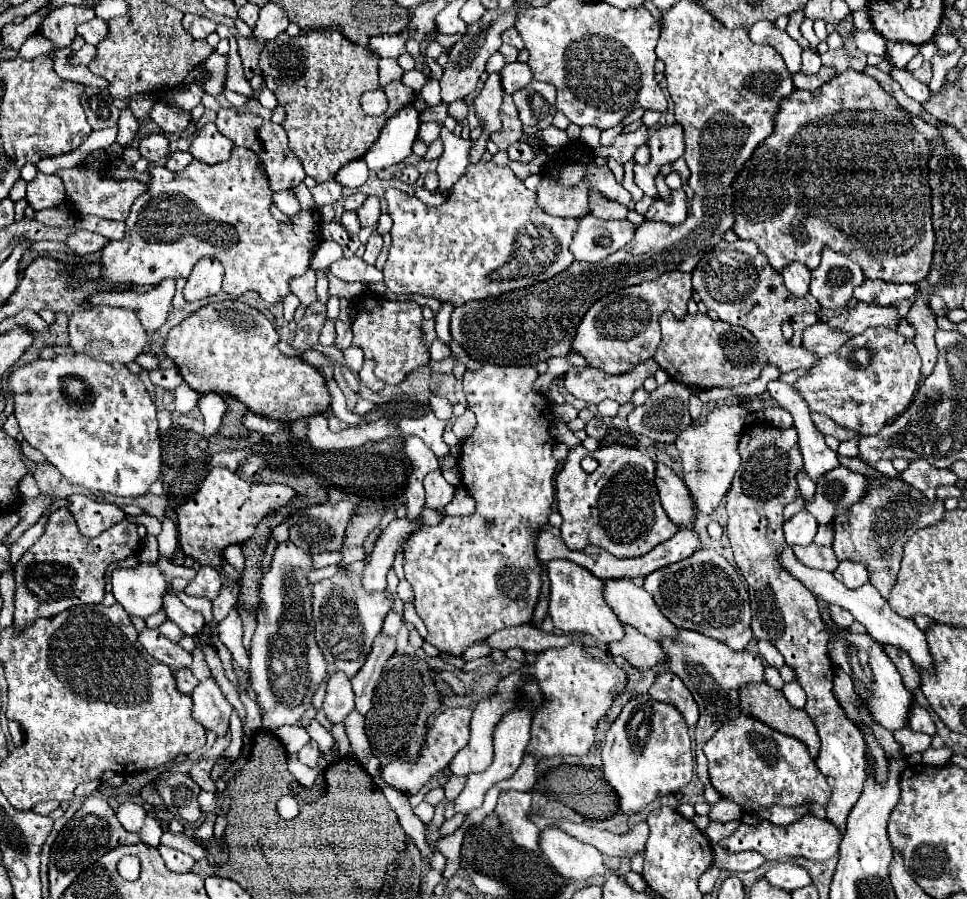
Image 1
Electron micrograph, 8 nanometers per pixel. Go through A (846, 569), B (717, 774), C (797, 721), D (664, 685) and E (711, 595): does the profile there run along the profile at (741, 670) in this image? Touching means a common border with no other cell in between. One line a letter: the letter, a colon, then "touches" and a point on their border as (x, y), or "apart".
A: apart
B: touches (719, 726)
C: touches (739, 691)
D: touches (688, 691)
E: touches (713, 638)

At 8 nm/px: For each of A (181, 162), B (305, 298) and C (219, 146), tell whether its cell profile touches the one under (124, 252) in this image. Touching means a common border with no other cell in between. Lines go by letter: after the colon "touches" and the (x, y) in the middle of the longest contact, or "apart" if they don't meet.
A: touches (177, 171)
B: touches (297, 277)
C: touches (215, 163)

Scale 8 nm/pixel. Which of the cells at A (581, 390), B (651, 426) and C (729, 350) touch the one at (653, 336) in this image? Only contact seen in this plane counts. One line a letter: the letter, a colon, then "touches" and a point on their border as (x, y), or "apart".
A: touches (618, 373)
B: apart
C: touches (660, 328)

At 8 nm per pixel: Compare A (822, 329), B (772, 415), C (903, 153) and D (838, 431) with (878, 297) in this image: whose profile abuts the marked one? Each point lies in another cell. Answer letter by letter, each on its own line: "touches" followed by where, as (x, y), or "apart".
A: apart
B: apart
C: touches (891, 282)
D: apart

